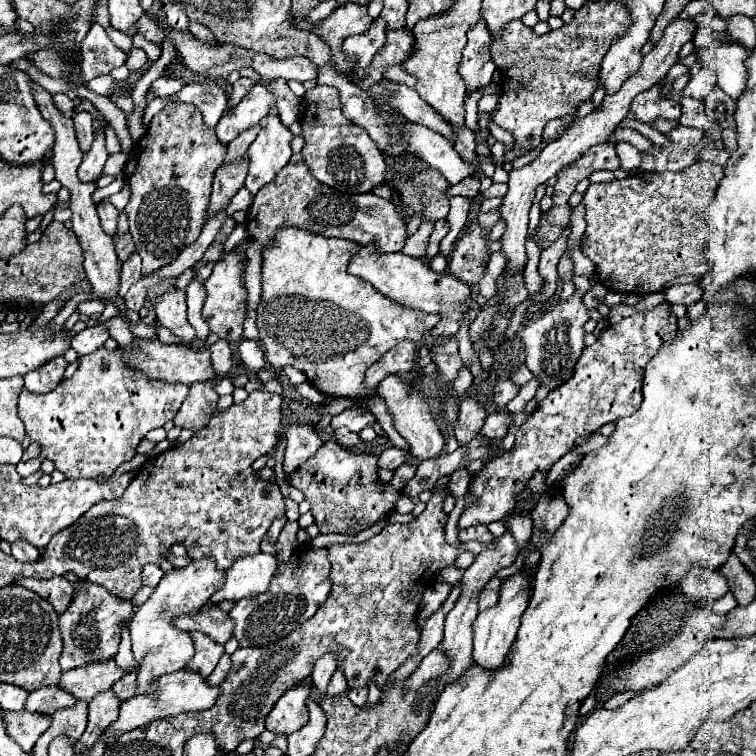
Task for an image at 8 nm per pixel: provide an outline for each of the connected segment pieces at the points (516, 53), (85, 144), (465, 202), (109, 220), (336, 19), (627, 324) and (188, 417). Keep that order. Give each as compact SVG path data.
M589 1L575 13L569 25L565 23L561 29L541 37L521 21L511 21L499 35L491 35L491 57L505 77L493 121L513 135L515 149L539 147L547 121L569 115L577 111L583 101L591 99L597 89L601 59L609 43L625 33L625 27L629 27L629 13L621 3Z
M75 113L73 115L75 121L75 133L77 133L77 141L79 141L79 149L81 153L89 151L91 143L93 143L93 127L91 127L91 113Z
M453 197L451 199L451 209L449 209L449 215L447 215L447 221L451 223L451 231L441 241L441 253L443 255L449 255L449 251L453 249L455 239L459 237L461 229L465 227L469 205L471 205L471 199L467 199L467 197Z
M99 203L97 205L97 213L99 213L99 219L101 219L103 231L107 235L115 235L117 233L117 217L119 217L119 211L111 203Z
M357 3L339 5L325 21L321 21L317 35L331 47L335 69L349 75L349 63L345 63L345 55L341 55L341 39L365 33L371 25L371 17L367 15L367 7Z
M667 301L659 303L655 309L651 311L643 311L643 313L633 313L625 319L621 319L619 323L611 325L607 331L603 331L603 335L589 347L583 349L581 359L577 361L577 365L573 367L573 375L571 379L565 381L565 385L559 385L557 389L553 389L541 403L539 409L527 417L525 425L521 427L521 431L517 433L517 441L515 447L511 451L505 451L505 455L495 457L493 461L489 461L473 479L473 495L477 499L477 503L473 507L469 507L461 519L459 519L459 529L471 527L473 523L491 523L491 521L501 521L505 517L505 513L509 513L515 505L515 499L521 489L525 487L525 483L533 477L533 473L537 469L545 469L549 471L553 467L553 463L557 463L557 459L561 459L561 455L565 455L573 443L579 437L591 435L595 431L599 431L601 425L605 423L613 423L621 417L629 417L637 411L643 395L641 395L641 383L643 383L643 371L645 365L649 363L649 359L659 351L661 343L669 341L671 335L677 331L677 319L675 315L671 315L671 305Z
M213 381L193 383L189 397L183 401L181 409L177 411L173 423L175 427L199 431L207 427L209 419L217 413L217 391L213 389Z

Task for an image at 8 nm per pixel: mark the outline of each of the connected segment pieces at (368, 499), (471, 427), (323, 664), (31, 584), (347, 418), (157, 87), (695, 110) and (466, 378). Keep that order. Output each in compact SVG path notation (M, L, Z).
M335 441L323 443L315 457L311 457L305 465L307 471L297 469L291 475L291 485L303 491L305 499L311 503L311 513L319 527L321 535L327 533L343 533L357 535L363 529L385 519L393 509L401 495L391 483L381 487L377 475L377 455L371 453L351 453Z
M467 397L461 401L461 413L459 413L459 423L455 427L455 437L459 445L465 445L467 441L475 439L475 435L481 431L485 423L487 411L485 405L477 401L477 397Z
M323 655L317 663L315 663L315 669L313 669L313 687L323 695L327 691L327 683L331 679L331 675L335 673L337 669L337 661L333 659L333 655Z
M19 577L19 579L15 579L15 585L35 591L43 599L47 599L55 607L57 613L61 613L61 611L65 611L65 607L69 607L69 599L73 597L73 591L75 591L75 585L69 583L65 577L53 577L53 579Z
M361 407L355 409L345 409L343 413L335 415L331 419L331 427L347 427L349 431L361 431L363 427L371 427L375 425L375 415L371 411L363 411Z
M161 77L157 79L151 89L149 89L149 95L147 95L147 101L155 99L155 97L167 97L167 95L173 95L177 91L181 91L185 87L185 81L181 77L177 79L171 79L171 77Z
M682 96L680 103L682 114L679 118L679 123L681 125L705 131L715 130L716 124L705 114L702 101Z
M463 367L463 369L461 369L461 375L457 375L457 379L453 381L451 395L453 395L453 397L461 397L461 395L471 387L471 383L473 383L473 375L471 375L471 371L469 371L467 367Z

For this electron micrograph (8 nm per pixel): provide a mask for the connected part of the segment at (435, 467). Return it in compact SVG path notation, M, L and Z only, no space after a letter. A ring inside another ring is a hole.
M459 447L457 451L441 457L441 459L429 459L421 461L421 465L417 467L415 477L405 485L403 493L407 497L417 497L421 491L429 491L435 487L435 481L439 479L439 475L447 475L451 471L455 471L455 467L459 467L463 455L467 453L467 449Z

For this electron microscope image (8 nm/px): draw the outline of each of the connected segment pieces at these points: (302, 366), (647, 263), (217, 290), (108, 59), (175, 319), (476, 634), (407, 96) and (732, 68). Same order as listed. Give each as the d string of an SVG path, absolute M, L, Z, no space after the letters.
M297 227L279 229L273 237L273 243L263 251L263 287L261 301L257 305L257 327L261 333L259 345L273 369L281 371L283 367L291 365L305 373L309 383L325 395L363 399L367 397L363 377L367 367L377 361L377 355L387 353L399 341L413 339L417 333L421 337L425 331L433 329L439 319L431 313L401 307L379 293L371 283L349 275L349 255L353 255L355 247L357 243L353 241L327 239Z
M699 161L681 173L635 173L625 179L597 183L587 189L583 203L587 209L587 243L583 253L595 263L601 283L619 293L657 293L681 275L703 275L711 269L707 261L705 213L723 179L723 167L711 161Z
M231 253L221 255L221 259L215 263L211 277L205 281L207 287L207 301L203 305L203 319L207 321L211 333L219 335L221 339L229 339L229 343L237 343L243 339L243 321L247 317L247 289L241 281L243 275L243 253Z
M93 23L87 37L83 39L81 47L81 71L87 81L99 75L107 75L111 69L121 67L125 63L127 55L113 45L113 41L107 37L107 31Z
M173 291L163 293L155 299L155 315L157 321L171 329L183 345L189 345L195 339L195 329L187 323L187 303L185 303L185 291Z
M525 571L515 573L513 577L505 579L499 595L499 603L491 607L489 611L483 611L477 615L473 623L473 661L479 663L483 669L499 669L505 665L505 657L517 637L519 625L521 625L521 615L527 609L529 603L529 577Z
M397 83L397 111L403 113L413 123L419 123L423 127L429 127L431 131L437 131L449 143L455 143L455 129L449 121L445 121L429 103L425 103L415 89Z
M737 41L723 43L715 49L713 69L719 77L721 89L731 99L737 99L737 95L741 95L741 91L745 89L747 71L745 71L743 61L747 59L747 55L749 55L749 51L745 47L741 47Z

